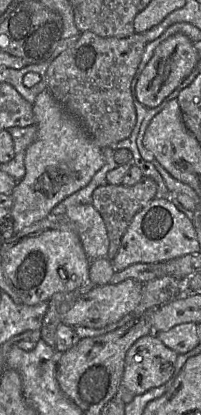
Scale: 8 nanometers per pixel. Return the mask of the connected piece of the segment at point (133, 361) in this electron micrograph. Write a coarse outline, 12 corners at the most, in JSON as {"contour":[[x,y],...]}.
{"contour":[[156,333],[126,354],[121,384],[135,396],[172,377],[177,357]]}

